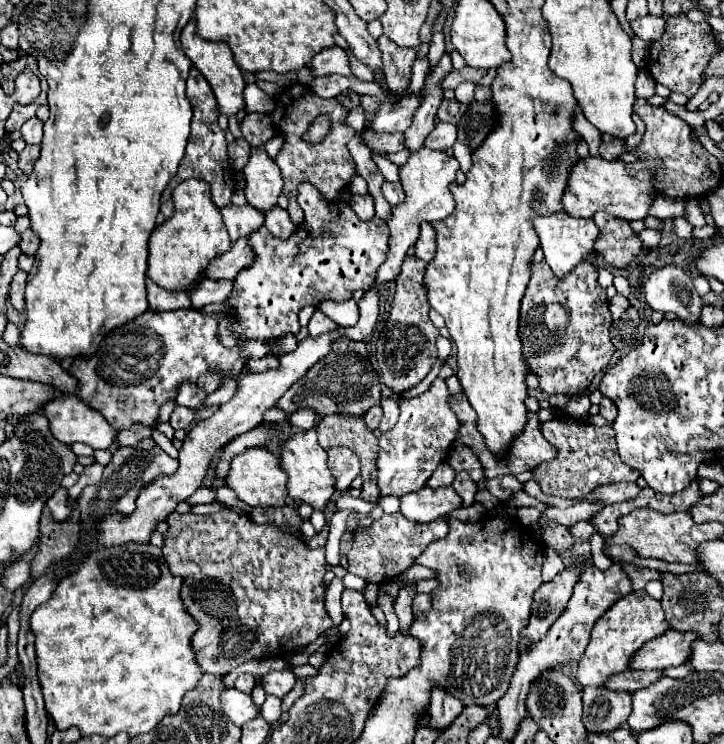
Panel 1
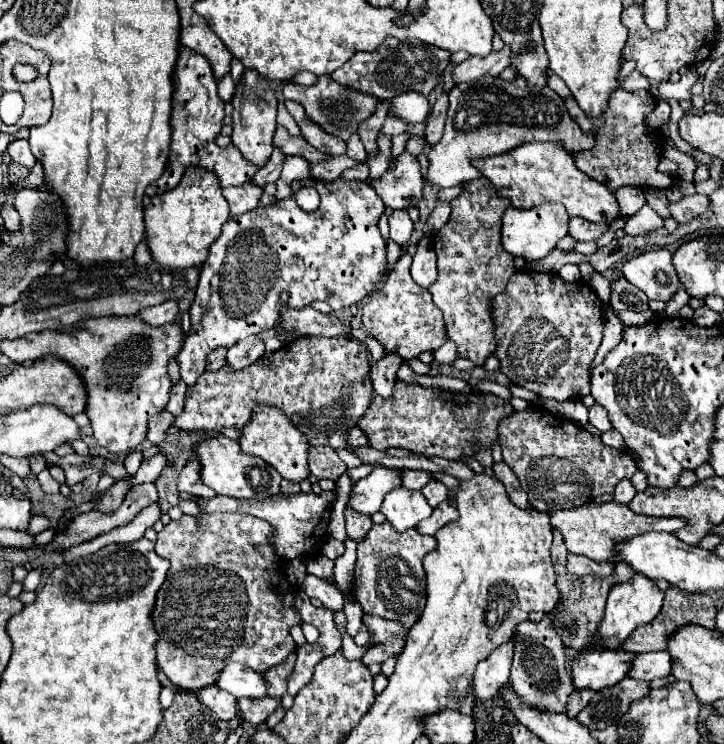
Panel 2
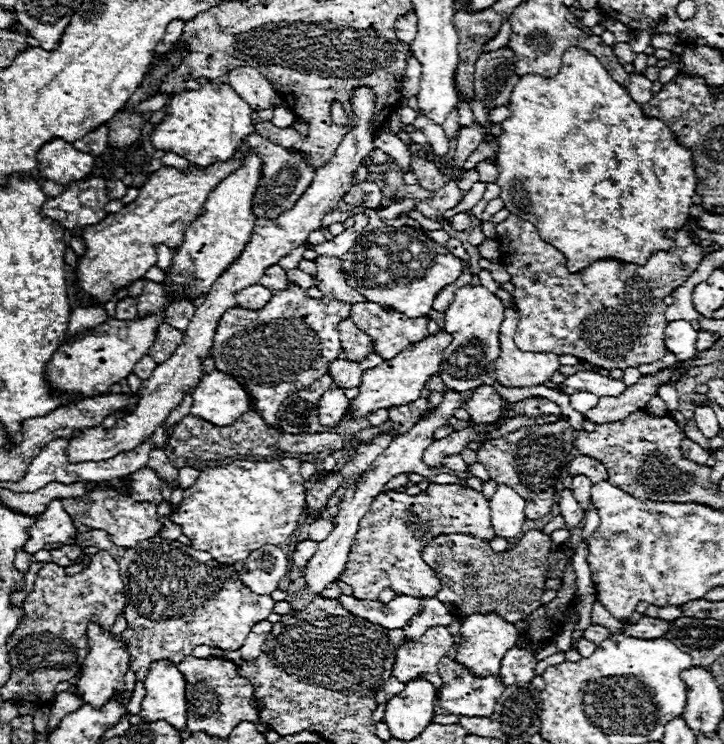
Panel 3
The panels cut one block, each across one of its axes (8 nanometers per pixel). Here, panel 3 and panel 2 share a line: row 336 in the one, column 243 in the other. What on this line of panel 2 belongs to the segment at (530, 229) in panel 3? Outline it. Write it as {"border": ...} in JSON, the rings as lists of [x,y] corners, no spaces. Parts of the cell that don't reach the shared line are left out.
{"border":[[[246,514],[182,516],[180,520],[170,520],[162,528],[162,532],[158,532],[156,554],[170,562],[168,576],[166,576],[164,584],[160,586],[160,590],[156,594],[156,604],[154,604],[154,610],[152,610],[152,622],[154,622],[154,628],[160,636],[160,640],[156,642],[156,658],[158,658],[160,672],[164,672],[174,686],[178,686],[180,690],[196,690],[196,688],[204,688],[208,684],[214,684],[216,682],[216,670],[220,670],[220,666],[226,666],[228,662],[240,662],[240,664],[246,664],[248,668],[252,668],[254,672],[264,672],[270,666],[276,666],[282,660],[286,660],[288,654],[294,650],[290,626],[302,624],[302,618],[294,610],[296,588],[286,580],[286,576],[280,570],[280,560],[276,558],[276,554],[272,554],[272,548],[268,546],[268,522],[254,518],[254,516],[246,516]]]}

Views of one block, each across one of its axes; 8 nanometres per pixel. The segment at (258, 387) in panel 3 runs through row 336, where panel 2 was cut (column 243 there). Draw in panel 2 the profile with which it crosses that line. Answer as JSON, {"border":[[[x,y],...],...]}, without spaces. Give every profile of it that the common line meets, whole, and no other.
{"border":[[[342,176],[324,182],[324,180],[296,180],[292,182],[292,190],[298,192],[304,186],[314,186],[320,194],[320,208],[314,212],[304,212],[298,208],[294,198],[278,200],[270,206],[256,206],[248,214],[230,218],[222,226],[220,238],[210,246],[210,254],[202,264],[196,298],[190,306],[190,322],[192,330],[186,334],[184,346],[178,354],[180,376],[192,386],[198,376],[204,372],[206,356],[224,346],[258,334],[262,330],[270,330],[276,326],[276,316],[280,308],[280,294],[288,294],[288,306],[308,306],[314,300],[324,300],[332,306],[332,310],[342,310],[360,302],[364,296],[372,294],[374,288],[382,282],[386,272],[386,244],[378,230],[378,218],[384,212],[384,202],[374,192],[368,182],[360,180],[344,180]]]}

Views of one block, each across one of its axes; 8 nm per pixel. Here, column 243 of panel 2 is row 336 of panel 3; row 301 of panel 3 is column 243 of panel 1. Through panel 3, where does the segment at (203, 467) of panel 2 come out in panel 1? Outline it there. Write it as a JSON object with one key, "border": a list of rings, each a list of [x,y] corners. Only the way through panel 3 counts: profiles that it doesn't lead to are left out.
{"border":[[[250,448],[244,454],[238,454],[232,460],[230,474],[226,476],[226,486],[230,486],[242,502],[248,506],[262,506],[262,508],[280,508],[288,496],[286,492],[286,472],[280,466],[276,454],[264,448]]]}

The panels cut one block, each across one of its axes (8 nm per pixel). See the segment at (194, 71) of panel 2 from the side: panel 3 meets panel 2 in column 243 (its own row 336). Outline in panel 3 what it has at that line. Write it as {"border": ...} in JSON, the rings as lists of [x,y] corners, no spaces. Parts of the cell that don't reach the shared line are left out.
{"border":[[[162,322],[156,332],[158,332],[158,336],[156,336],[156,342],[150,346],[148,356],[152,356],[152,360],[154,360],[156,364],[162,364],[162,362],[168,360],[168,358],[174,354],[174,350],[182,344],[184,332],[172,328],[172,326],[166,324],[166,322]]]}

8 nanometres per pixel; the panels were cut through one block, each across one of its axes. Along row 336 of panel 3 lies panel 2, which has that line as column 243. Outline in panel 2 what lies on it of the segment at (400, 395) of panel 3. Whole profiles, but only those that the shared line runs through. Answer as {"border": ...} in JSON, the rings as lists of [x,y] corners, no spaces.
{"border":[[[276,406],[254,408],[250,422],[240,432],[242,434],[238,438],[238,444],[240,444],[242,452],[260,456],[264,462],[268,462],[272,468],[276,468],[282,478],[286,478],[290,482],[302,482],[308,478],[308,474],[310,474],[308,460],[306,460],[308,458],[308,440],[304,438],[304,434],[300,434],[300,430],[296,430],[292,426],[292,422],[284,416],[282,410],[278,410]]]}

